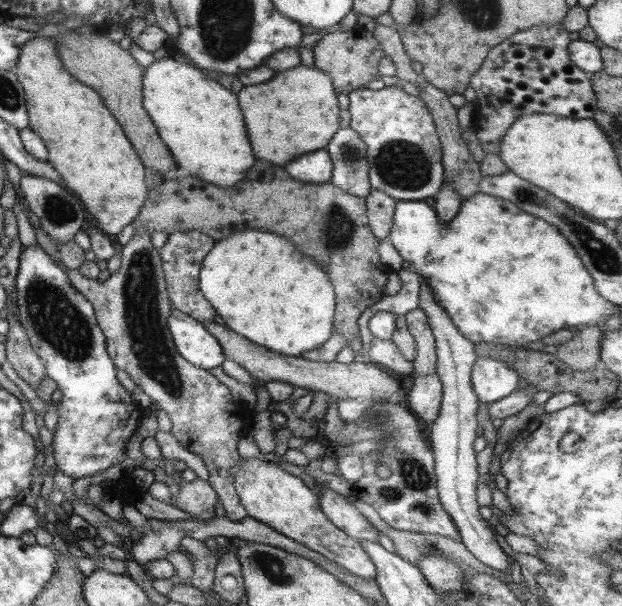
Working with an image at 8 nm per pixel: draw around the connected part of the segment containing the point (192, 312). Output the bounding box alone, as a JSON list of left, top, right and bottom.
[158,231,219,322]

